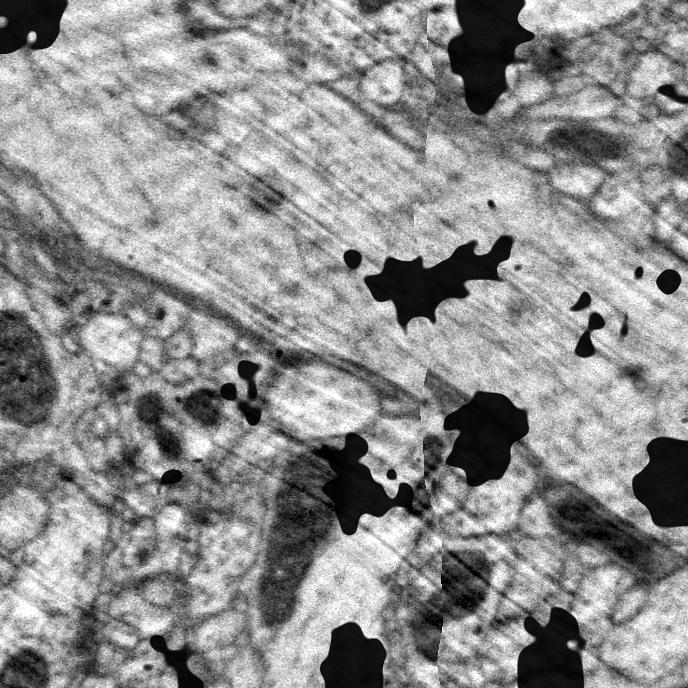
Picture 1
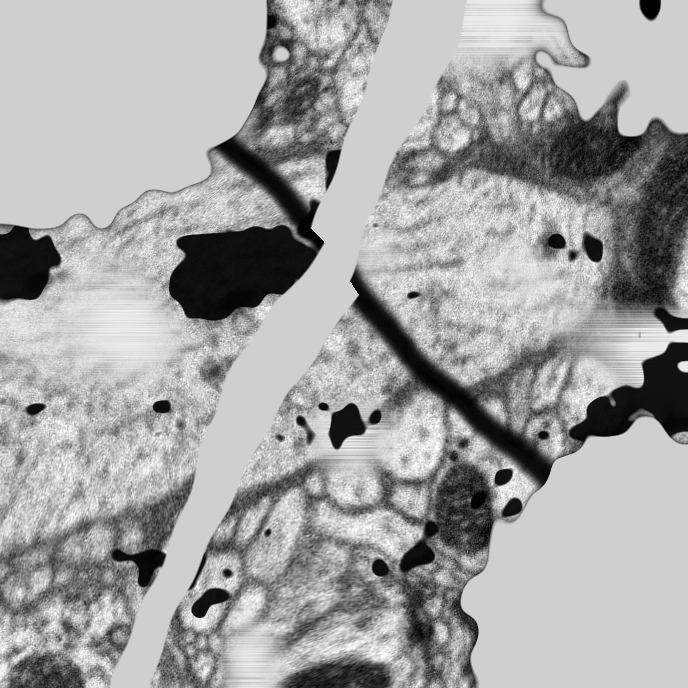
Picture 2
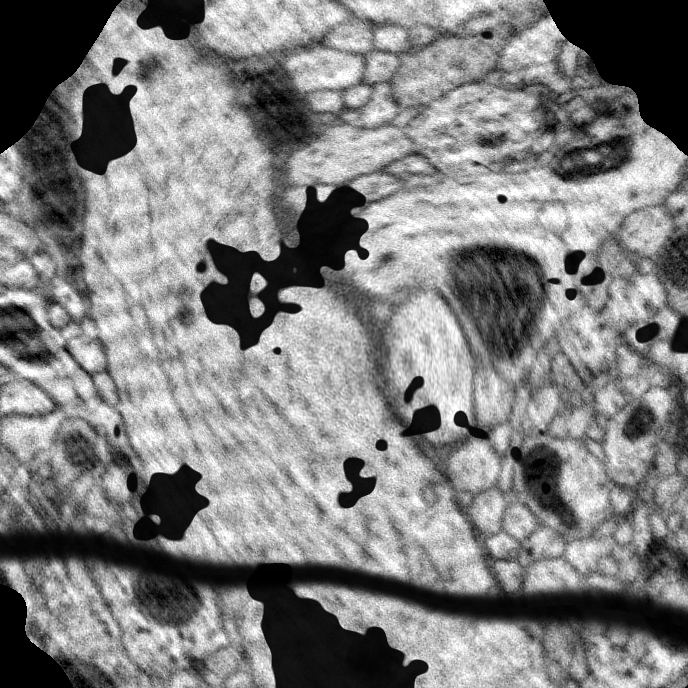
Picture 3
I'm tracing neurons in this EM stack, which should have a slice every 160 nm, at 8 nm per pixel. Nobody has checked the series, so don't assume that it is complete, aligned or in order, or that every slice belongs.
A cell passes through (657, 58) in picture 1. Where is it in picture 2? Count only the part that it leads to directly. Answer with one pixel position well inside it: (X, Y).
(361, 75)

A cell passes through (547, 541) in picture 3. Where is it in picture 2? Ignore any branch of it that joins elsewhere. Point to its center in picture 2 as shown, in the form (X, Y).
(244, 609)

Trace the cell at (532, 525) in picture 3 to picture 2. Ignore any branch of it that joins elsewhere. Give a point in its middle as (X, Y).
(269, 553)

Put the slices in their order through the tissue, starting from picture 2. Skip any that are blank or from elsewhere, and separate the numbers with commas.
2, 3, 1

